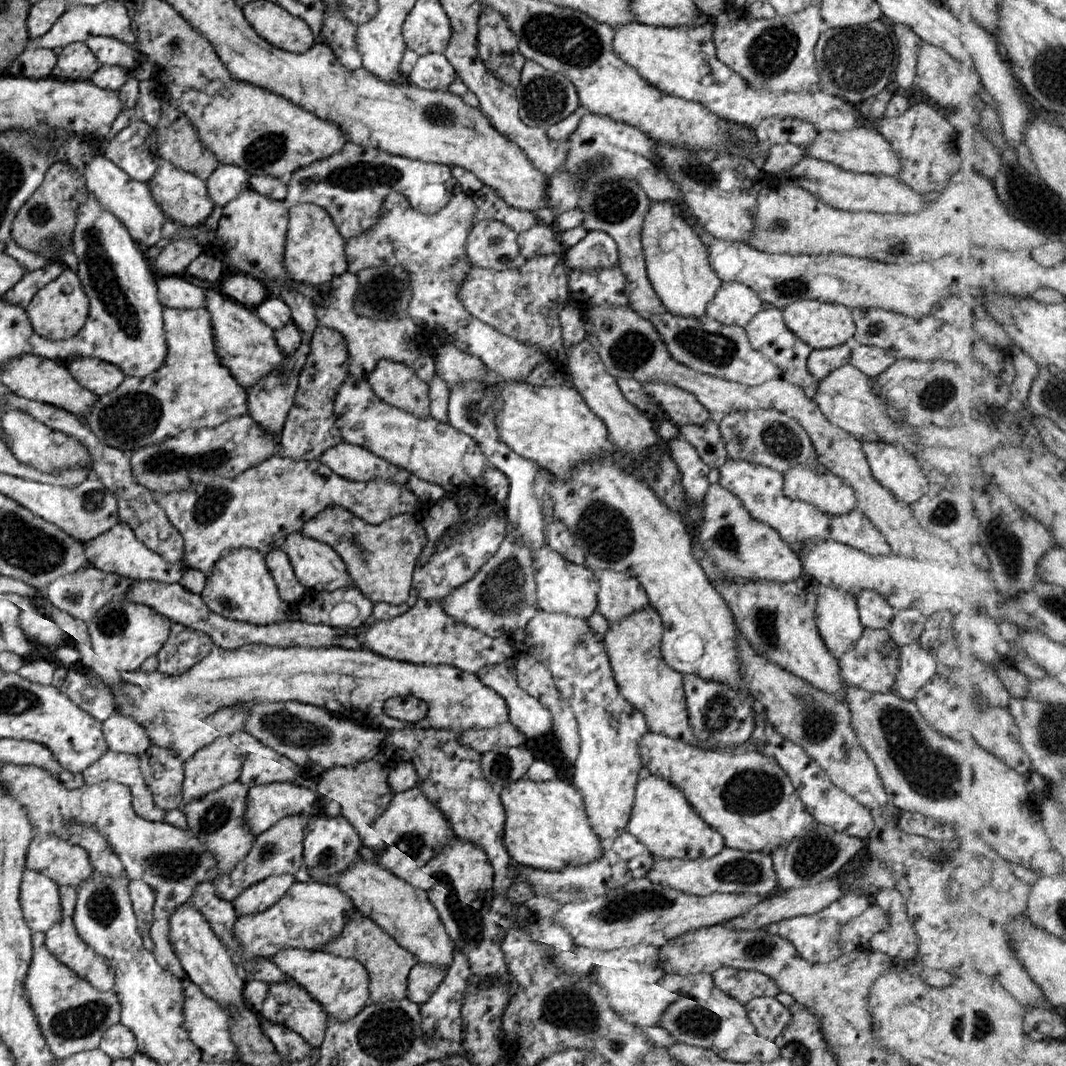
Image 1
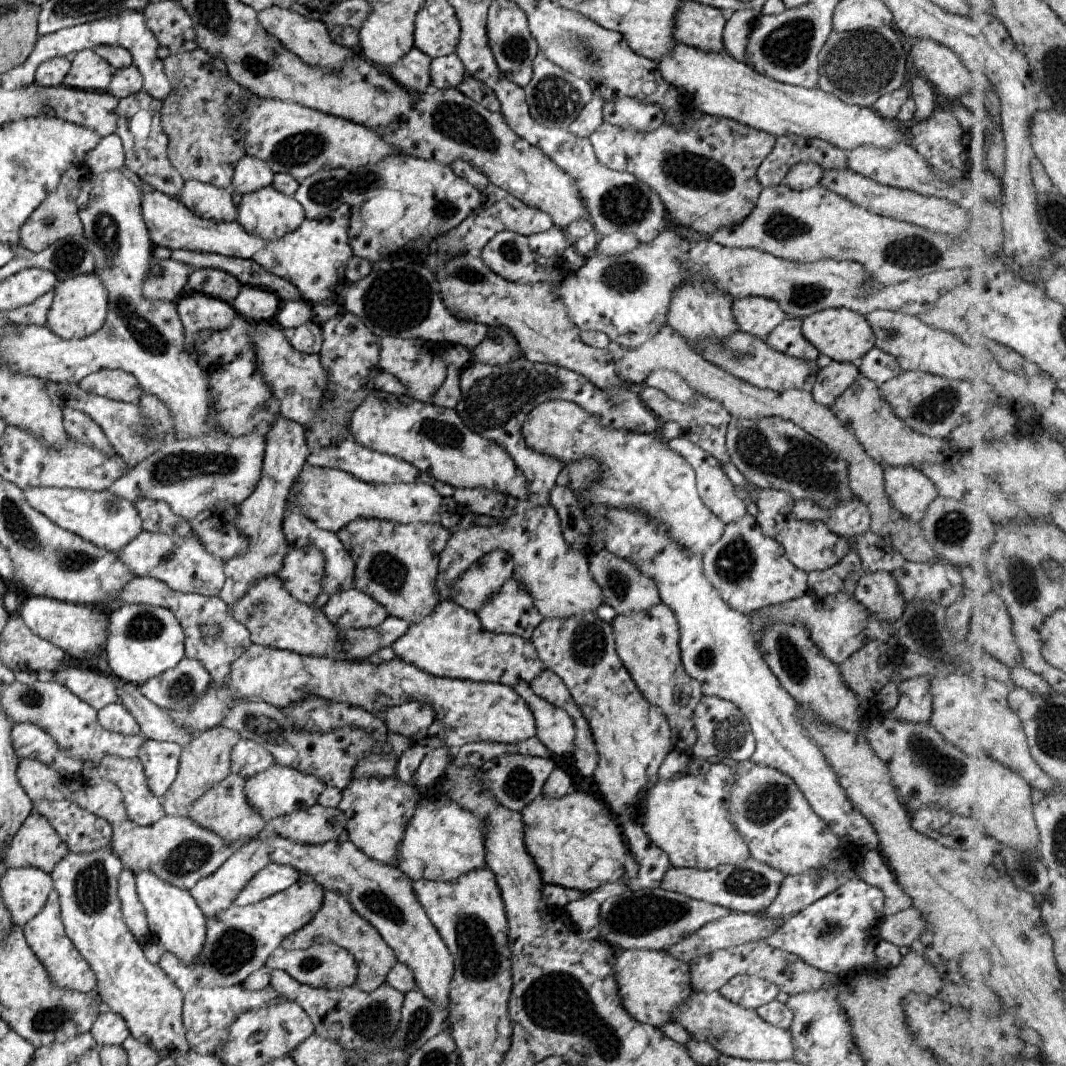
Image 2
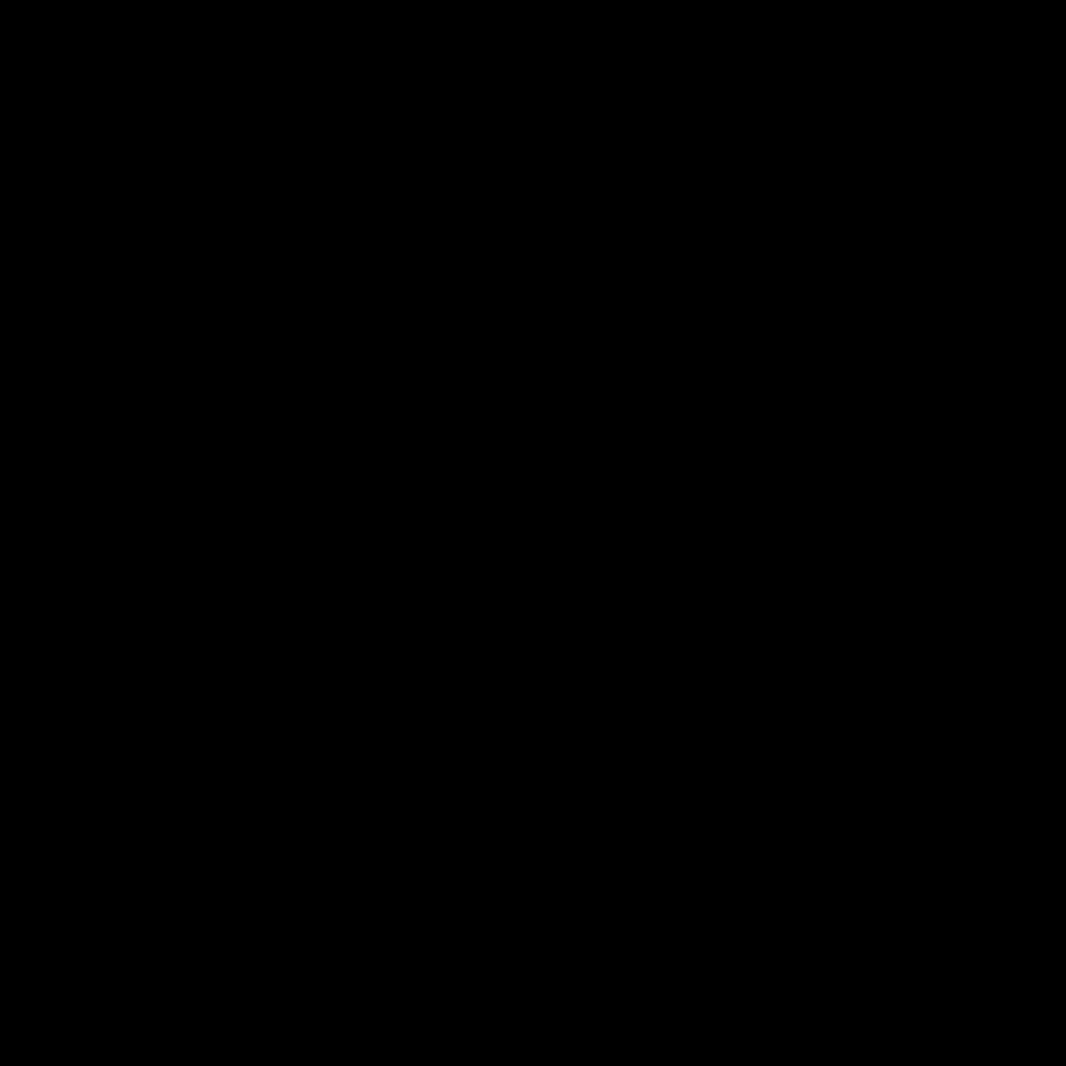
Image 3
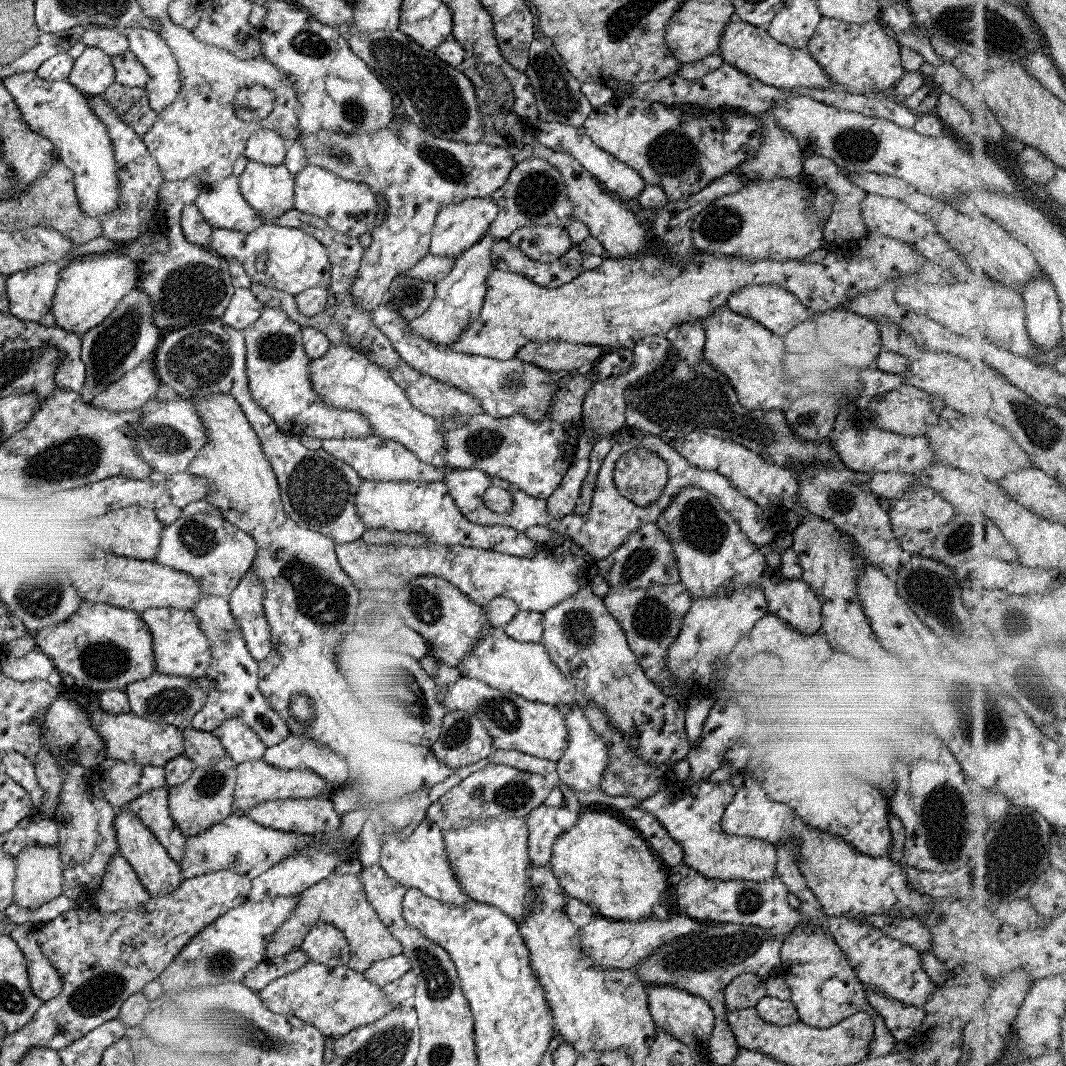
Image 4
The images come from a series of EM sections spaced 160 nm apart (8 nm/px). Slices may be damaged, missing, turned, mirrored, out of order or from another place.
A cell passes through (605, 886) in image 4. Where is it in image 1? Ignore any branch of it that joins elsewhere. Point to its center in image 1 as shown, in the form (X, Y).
(545, 825)

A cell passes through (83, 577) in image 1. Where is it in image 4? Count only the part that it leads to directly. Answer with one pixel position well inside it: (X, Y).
(233, 693)

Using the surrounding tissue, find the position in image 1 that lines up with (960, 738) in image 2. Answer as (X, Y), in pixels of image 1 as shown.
(948, 732)

